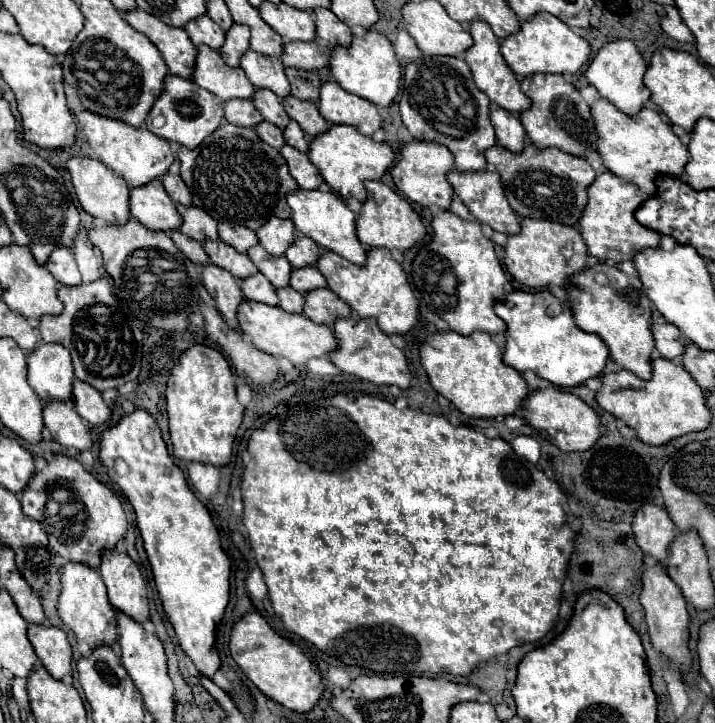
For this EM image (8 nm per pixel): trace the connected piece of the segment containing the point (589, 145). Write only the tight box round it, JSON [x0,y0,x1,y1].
[520,74,598,160]

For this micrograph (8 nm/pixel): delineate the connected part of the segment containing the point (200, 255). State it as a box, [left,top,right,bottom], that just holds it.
[170,232,210,264]

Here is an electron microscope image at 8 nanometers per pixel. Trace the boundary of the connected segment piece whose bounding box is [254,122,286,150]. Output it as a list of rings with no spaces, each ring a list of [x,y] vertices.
[[[262,122],[262,124],[258,124],[254,130],[256,130],[256,134],[258,134],[266,144],[270,144],[272,148],[278,148],[278,150],[280,150],[280,148],[286,144],[282,130],[276,128],[276,126],[270,124],[270,122]]]

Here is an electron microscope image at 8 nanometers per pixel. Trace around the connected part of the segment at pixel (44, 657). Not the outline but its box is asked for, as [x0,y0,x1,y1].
[28,624,72,680]

